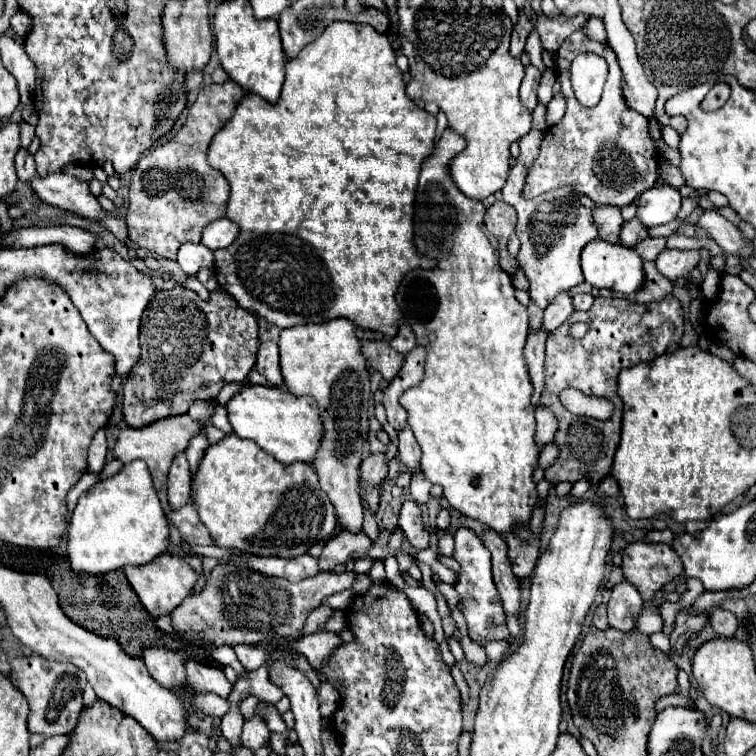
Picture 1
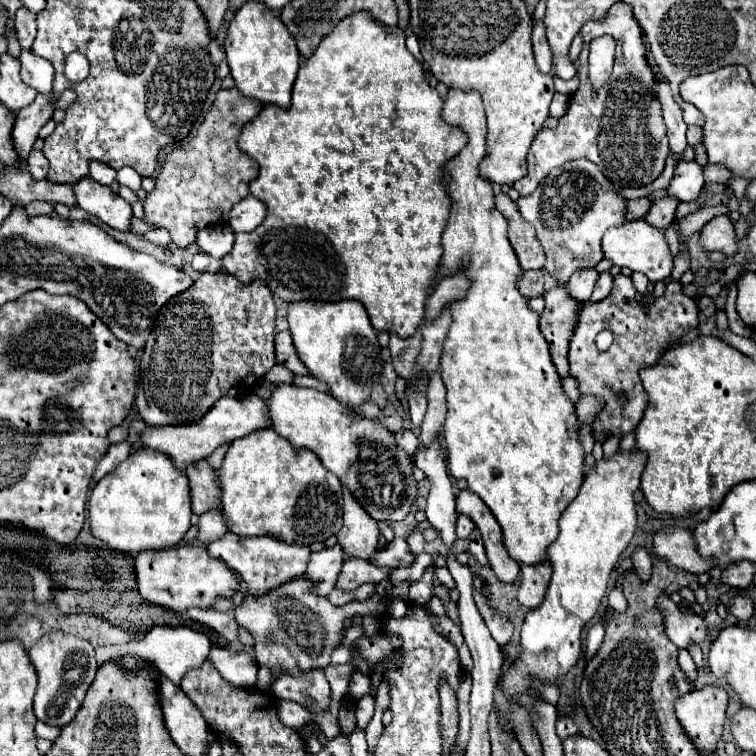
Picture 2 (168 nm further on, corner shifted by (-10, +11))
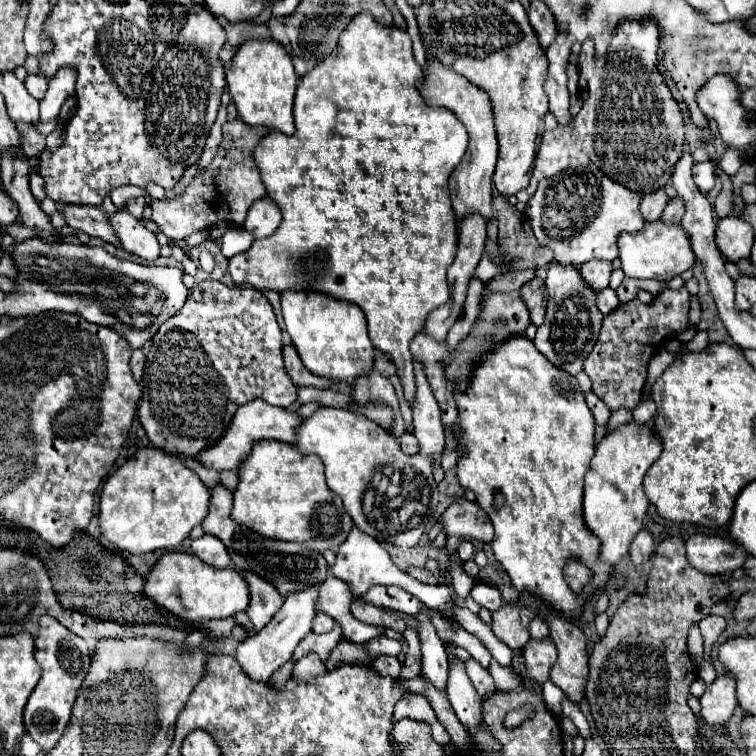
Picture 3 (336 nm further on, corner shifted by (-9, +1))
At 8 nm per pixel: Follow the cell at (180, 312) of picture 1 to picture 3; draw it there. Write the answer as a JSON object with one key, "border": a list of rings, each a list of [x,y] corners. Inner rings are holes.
{"border":[[[202,281],[200,285],[196,285],[192,289],[192,293],[188,295],[184,307],[172,317],[168,319],[156,333],[156,341],[152,343],[152,349],[146,357],[146,369],[144,369],[144,377],[142,377],[142,399],[138,405],[138,419],[142,423],[142,427],[148,433],[148,439],[152,441],[154,447],[160,447],[168,453],[182,453],[188,459],[196,459],[198,453],[206,447],[212,447],[214,443],[218,443],[218,439],[222,439],[222,435],[226,433],[226,427],[230,425],[230,419],[234,417],[234,411],[248,401],[254,399],[264,399],[268,403],[278,403],[278,407],[290,407],[296,399],[298,399],[298,385],[286,375],[284,363],[282,363],[282,333],[280,327],[276,323],[272,305],[268,303],[268,299],[258,291],[258,289],[246,289],[246,287],[226,287],[220,281]]]}

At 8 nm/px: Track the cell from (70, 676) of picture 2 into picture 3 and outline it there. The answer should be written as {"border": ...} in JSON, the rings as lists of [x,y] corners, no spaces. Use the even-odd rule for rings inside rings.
{"border":[[[44,615],[40,619],[36,637],[36,661],[42,667],[42,677],[24,707],[24,727],[26,733],[40,745],[42,753],[48,753],[58,743],[70,721],[76,693],[90,669],[90,649],[86,647],[86,641],[82,637],[68,631],[54,617]]]}

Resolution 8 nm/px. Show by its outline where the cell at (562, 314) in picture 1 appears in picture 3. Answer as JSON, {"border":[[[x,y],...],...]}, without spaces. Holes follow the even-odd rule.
{"border":[[[592,259],[590,263],[584,263],[580,267],[582,271],[582,277],[588,281],[588,285],[596,291],[602,291],[608,287],[610,283],[610,275],[614,271],[612,263],[610,261],[602,261],[602,259]]]}

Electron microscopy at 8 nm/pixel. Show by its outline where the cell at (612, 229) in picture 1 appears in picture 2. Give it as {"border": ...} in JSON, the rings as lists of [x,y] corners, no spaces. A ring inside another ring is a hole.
{"border":[[[647,197],[629,201],[629,203],[627,203],[627,209],[625,209],[625,217],[627,217],[627,219],[641,219],[641,217],[647,213],[649,207],[651,207],[651,201],[649,201]]]}

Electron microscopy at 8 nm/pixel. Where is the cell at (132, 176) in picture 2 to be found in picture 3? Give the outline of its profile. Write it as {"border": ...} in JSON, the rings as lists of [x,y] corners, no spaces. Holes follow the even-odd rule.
{"border":[[[144,197],[128,199],[128,203],[126,203],[126,211],[130,211],[130,213],[132,213],[134,217],[138,217],[138,219],[142,219],[142,211],[144,211],[144,207],[146,207]]]}

